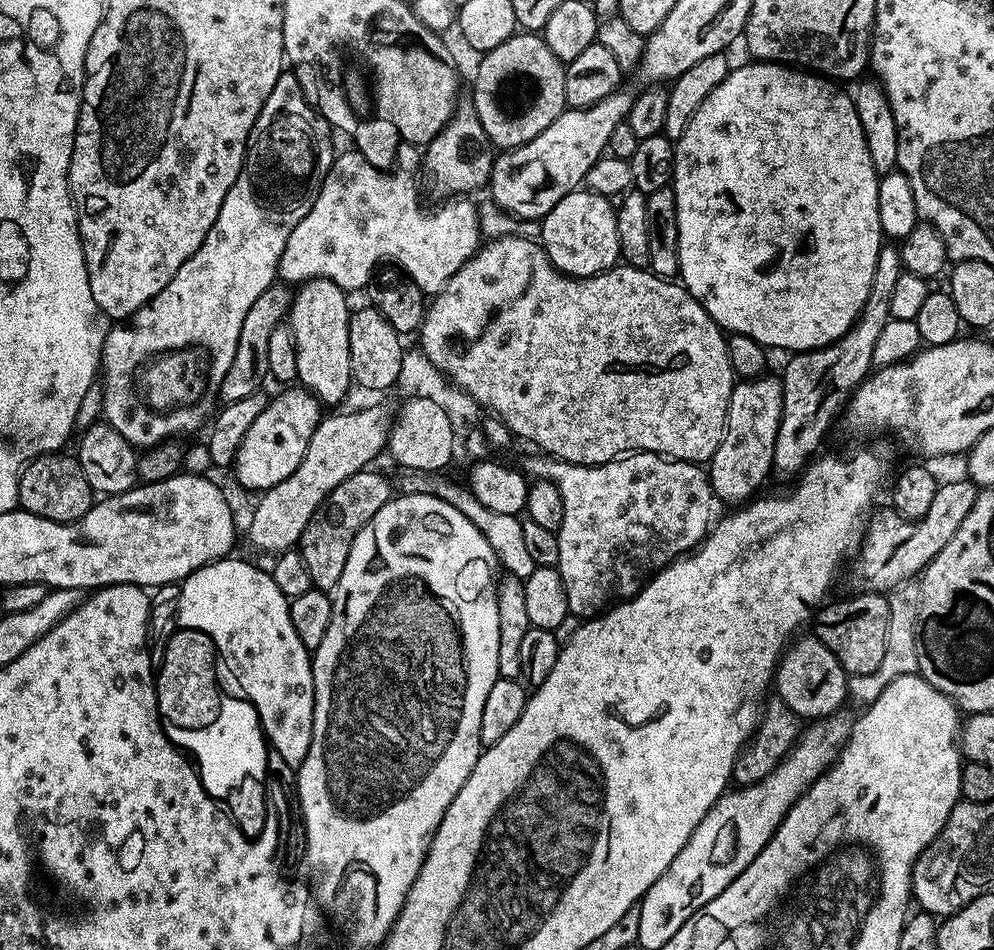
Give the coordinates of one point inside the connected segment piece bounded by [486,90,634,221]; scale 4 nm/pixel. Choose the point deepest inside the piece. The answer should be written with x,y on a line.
527,182

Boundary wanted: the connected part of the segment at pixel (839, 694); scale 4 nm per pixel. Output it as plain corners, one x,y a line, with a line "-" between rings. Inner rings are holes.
815,635
803,636
789,643
780,657
774,677
774,692
779,700
790,706
790,710
794,710
794,714
798,714
805,721
815,722
841,711
840,707
848,696
850,677
838,662
838,658
834,658
831,650
817,640

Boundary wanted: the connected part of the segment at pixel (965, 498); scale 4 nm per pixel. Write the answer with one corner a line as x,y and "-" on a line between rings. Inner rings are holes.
967,478
948,480
945,484
943,481
936,489
930,510
926,510
921,520
907,520
894,510
877,511
868,521
868,529
854,560
856,576
861,584
859,587
884,594
899,584
919,577
938,550
954,538
954,530
962,526
962,518
966,518
966,514
970,514
970,506
974,506
977,491
976,485

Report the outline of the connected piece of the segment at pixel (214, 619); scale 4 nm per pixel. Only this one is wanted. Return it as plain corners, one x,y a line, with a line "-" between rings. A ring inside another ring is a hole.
232,559
203,564
183,580
172,616
160,624
161,637
171,636
177,628
205,632
214,642
223,671
225,668
232,675
243,699
256,708
267,743
296,770
306,758
310,723
314,720
310,650
302,646
302,638
290,622
290,601
274,586
271,571
263,572
244,560

